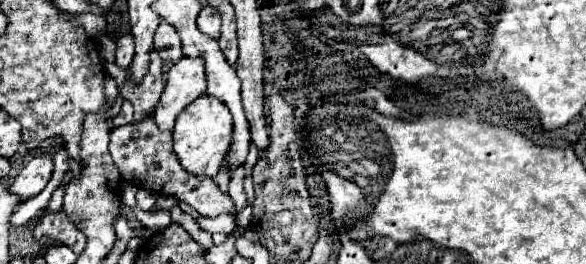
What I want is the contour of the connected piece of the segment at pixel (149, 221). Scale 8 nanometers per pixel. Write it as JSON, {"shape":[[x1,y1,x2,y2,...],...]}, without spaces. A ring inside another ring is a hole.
{"shape":[[159,211,159,213,141,213,139,219,147,229,151,229,155,233,155,229,165,229,171,223,171,215,169,211]]}

